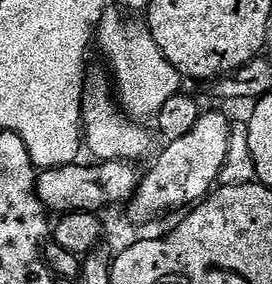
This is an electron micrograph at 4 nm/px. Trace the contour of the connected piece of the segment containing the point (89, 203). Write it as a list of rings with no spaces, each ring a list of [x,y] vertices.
[[[103,160],[92,168],[86,168],[83,162],[67,164],[60,168],[44,168],[35,177],[35,195],[43,203],[44,209],[51,214],[64,212],[93,212],[98,213],[99,208],[107,208],[110,204],[126,205],[131,196],[137,190],[141,179],[141,172],[136,165],[129,160]]]

